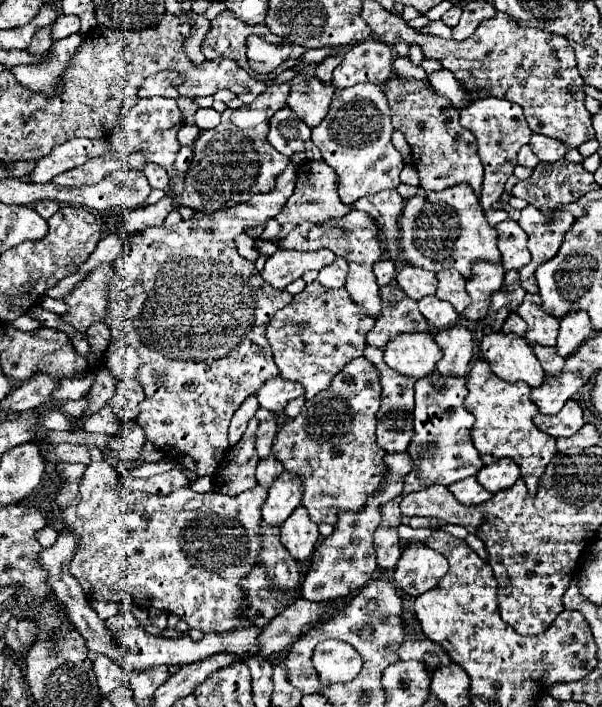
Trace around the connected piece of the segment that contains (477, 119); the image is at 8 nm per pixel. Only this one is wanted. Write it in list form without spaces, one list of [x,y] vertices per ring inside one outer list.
[[[485,98],[477,100],[471,106],[461,110],[461,126],[471,130],[477,136],[479,144],[479,156],[485,168],[485,180],[483,180],[483,192],[481,192],[481,206],[487,212],[487,208],[497,202],[505,190],[507,178],[513,174],[513,168],[517,164],[517,152],[523,144],[529,142],[531,130],[527,126],[525,114],[519,104],[511,104],[501,98]]]

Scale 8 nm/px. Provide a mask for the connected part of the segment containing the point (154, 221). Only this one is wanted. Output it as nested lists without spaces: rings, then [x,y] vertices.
[[[165,194],[153,206],[141,206],[137,210],[130,211],[129,215],[123,219],[123,224],[127,226],[129,232],[139,232],[149,226],[161,226],[171,210],[173,210],[173,196]]]

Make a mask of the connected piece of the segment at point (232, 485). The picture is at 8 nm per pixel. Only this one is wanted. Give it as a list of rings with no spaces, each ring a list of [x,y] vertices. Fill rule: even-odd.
[[[251,418],[243,438],[227,450],[221,466],[217,466],[215,474],[211,476],[215,492],[237,496],[256,486],[255,466],[259,462],[257,450],[255,450],[257,426],[259,426],[259,420]]]

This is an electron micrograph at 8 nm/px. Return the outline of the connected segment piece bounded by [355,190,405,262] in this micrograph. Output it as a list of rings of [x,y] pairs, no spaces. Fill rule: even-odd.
[[[383,190],[373,196],[365,196],[357,200],[355,208],[367,212],[377,226],[381,228],[381,236],[385,240],[385,252],[389,260],[399,260],[399,216],[403,212],[403,198],[397,190]]]

